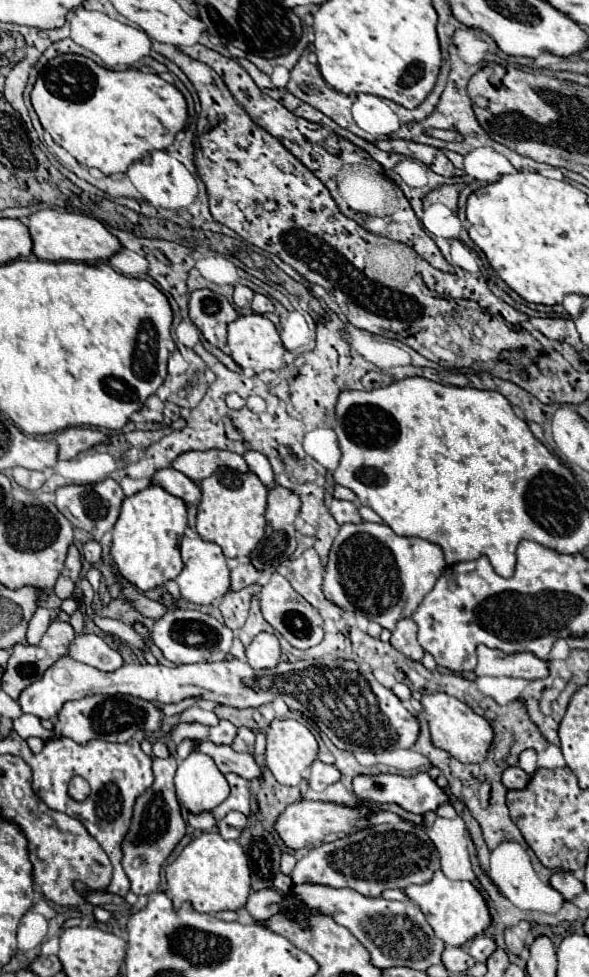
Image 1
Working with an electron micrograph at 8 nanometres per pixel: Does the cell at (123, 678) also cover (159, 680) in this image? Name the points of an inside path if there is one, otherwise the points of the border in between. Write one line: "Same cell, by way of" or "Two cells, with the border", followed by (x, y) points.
Same cell, by way of (141, 678)

